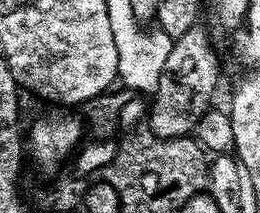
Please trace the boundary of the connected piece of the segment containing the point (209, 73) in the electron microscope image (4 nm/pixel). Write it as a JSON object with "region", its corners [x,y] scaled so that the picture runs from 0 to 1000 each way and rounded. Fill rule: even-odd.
{"region":[[[777,108],[742,117],[712,160],[669,174],[662,230],[619,329],[615,385],[581,469],[573,587],[588,629],[623,657],[731,643],[754,615],[769,549],[815,502],[827,408],[842,394],[842,263],[827,207]]]}

